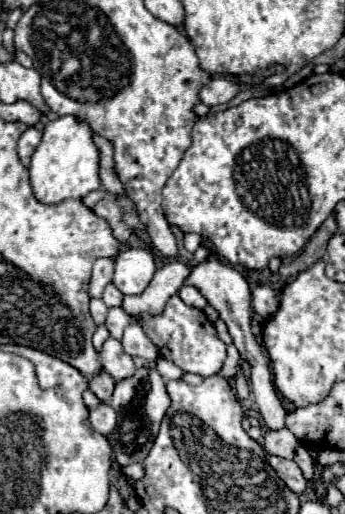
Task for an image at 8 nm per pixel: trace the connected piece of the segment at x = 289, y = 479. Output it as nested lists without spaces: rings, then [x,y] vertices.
[[[268,455],[268,463],[272,465],[272,469],[278,473],[278,477],[296,493],[296,495],[302,495],[308,487],[308,481],[304,479],[300,467],[294,463],[294,461],[288,461],[288,459],[280,459],[280,457],[274,457],[274,455]]]

